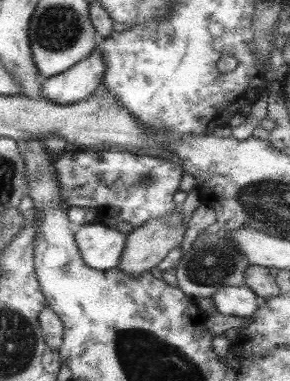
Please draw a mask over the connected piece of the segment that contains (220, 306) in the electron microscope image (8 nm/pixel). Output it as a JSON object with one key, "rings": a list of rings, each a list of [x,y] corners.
{"rings":[[[246,286],[222,287],[211,296],[214,307],[222,315],[234,315],[234,317],[248,317],[260,307],[264,299],[253,293]]]}

